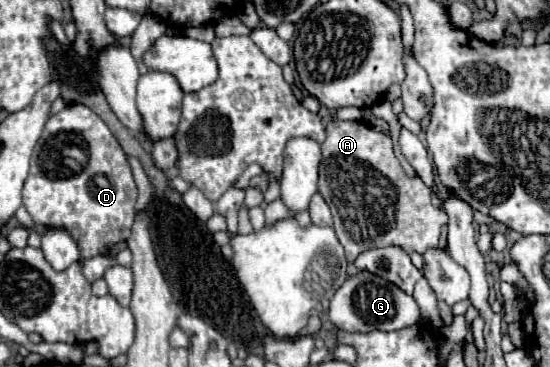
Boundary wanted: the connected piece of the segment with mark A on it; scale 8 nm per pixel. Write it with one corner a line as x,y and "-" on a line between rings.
339,119
327,123
325,131
327,139
323,143
323,159
319,165
319,193
323,195
325,203
329,203
333,215
333,229
345,249
347,261
353,263
361,251
385,245
401,245
407,253
423,253
425,249
435,247
441,227
447,223
447,215
443,209
431,203
433,189
429,189
419,177
409,177
405,175
405,171
401,171
401,163
393,153
389,133
373,131
361,121

